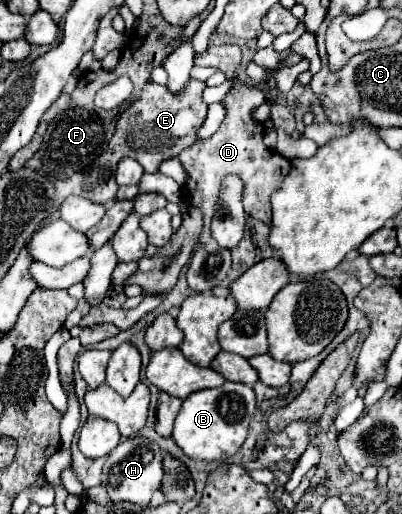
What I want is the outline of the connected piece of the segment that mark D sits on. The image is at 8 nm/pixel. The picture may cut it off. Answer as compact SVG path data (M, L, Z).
M236 82L232 92L222 102L226 106L226 118L222 120L218 132L208 140L196 142L196 146L192 146L190 150L184 150L184 154L178 156L188 174L188 180L186 180L186 186L182 188L182 192L204 212L204 230L200 236L202 244L208 244L212 240L210 222L212 222L216 202L220 196L222 178L228 174L238 174L244 182L242 202L244 202L246 214L252 218L258 218L262 222L270 222L270 214L272 214L270 196L280 188L282 180L286 178L286 174L292 168L292 162L288 158L280 156L276 150L266 148L266 144L262 142L264 126L260 122L252 120L252 110L258 108L264 100L266 100L266 96L262 90Z

